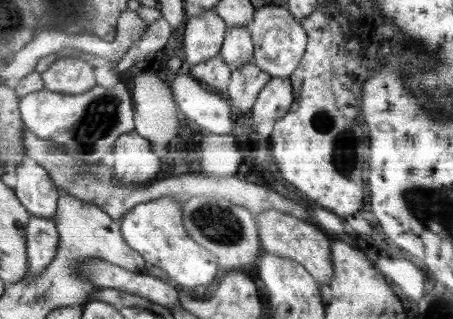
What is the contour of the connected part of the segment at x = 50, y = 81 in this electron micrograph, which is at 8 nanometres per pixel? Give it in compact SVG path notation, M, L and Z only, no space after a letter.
M74 57L60 58L41 72L44 89L60 94L86 94L97 85L90 64Z

